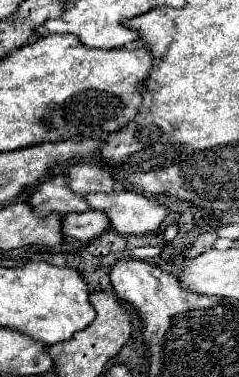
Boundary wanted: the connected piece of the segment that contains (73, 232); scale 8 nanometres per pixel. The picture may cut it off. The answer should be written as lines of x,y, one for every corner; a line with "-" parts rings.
99,211
85,213
69,213
61,217
61,233
63,237
91,241
107,229
107,215
99,215

